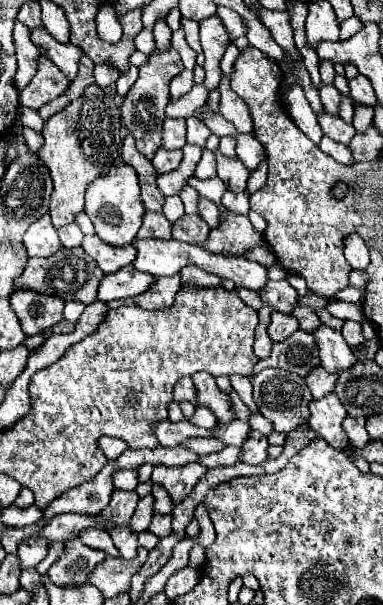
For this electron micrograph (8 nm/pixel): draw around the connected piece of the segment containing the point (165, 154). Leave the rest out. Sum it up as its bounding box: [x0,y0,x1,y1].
[152,149,182,173]

